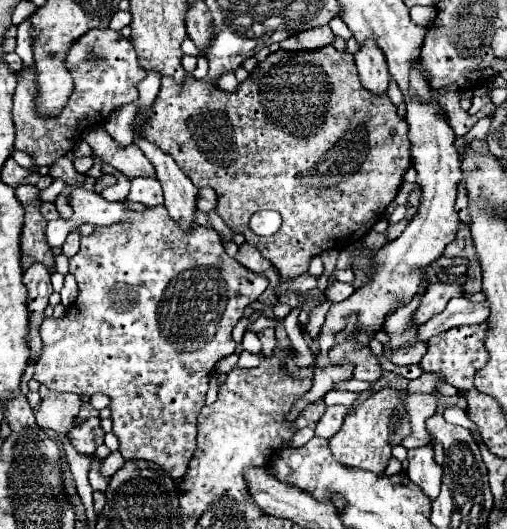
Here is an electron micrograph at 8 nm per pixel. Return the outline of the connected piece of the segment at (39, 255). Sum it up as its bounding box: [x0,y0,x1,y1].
[16,186,54,270]

